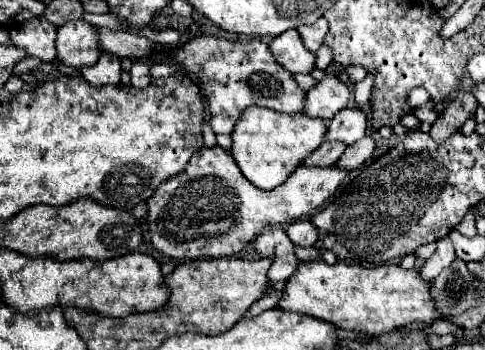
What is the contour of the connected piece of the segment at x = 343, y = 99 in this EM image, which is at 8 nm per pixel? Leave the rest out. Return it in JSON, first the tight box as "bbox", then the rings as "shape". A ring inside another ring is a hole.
{"bbox":[305,75,351,119],"shape":[[[333,75],[325,77],[317,81],[317,85],[311,91],[307,91],[305,113],[309,117],[331,119],[335,117],[335,113],[339,113],[339,109],[345,109],[349,105],[351,97],[351,89],[345,83],[341,83]]]}

